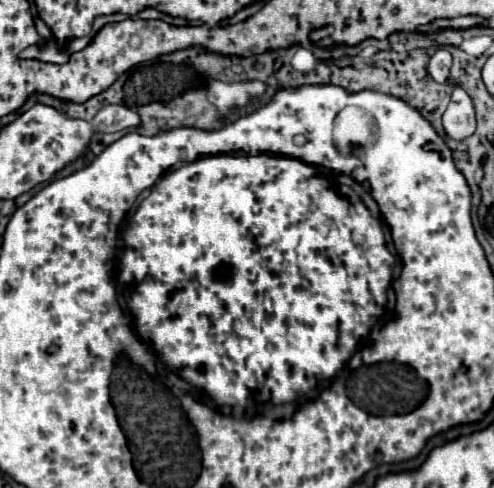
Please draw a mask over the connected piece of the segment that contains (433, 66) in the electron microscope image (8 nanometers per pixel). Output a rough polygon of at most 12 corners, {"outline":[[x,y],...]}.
{"outline":[[438,49],[428,71],[436,81],[448,77],[452,55],[448,49]]}

